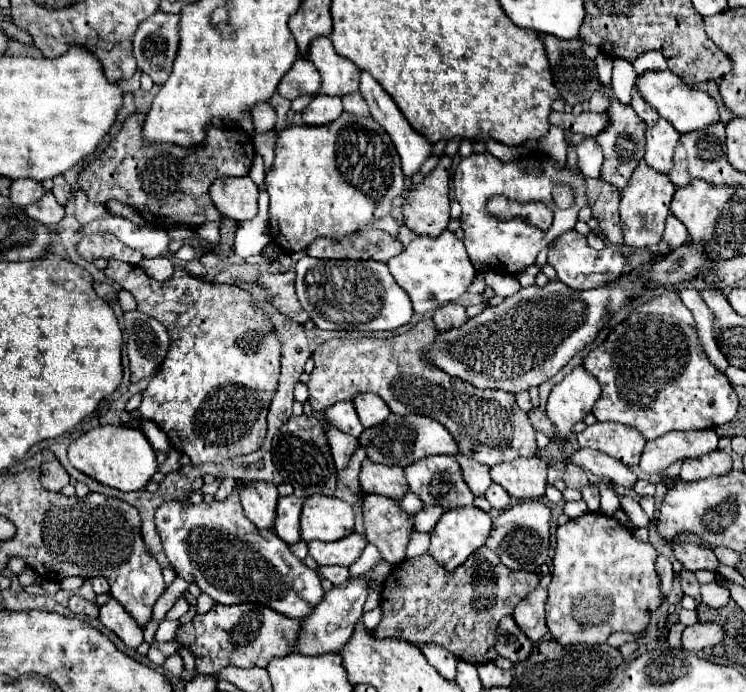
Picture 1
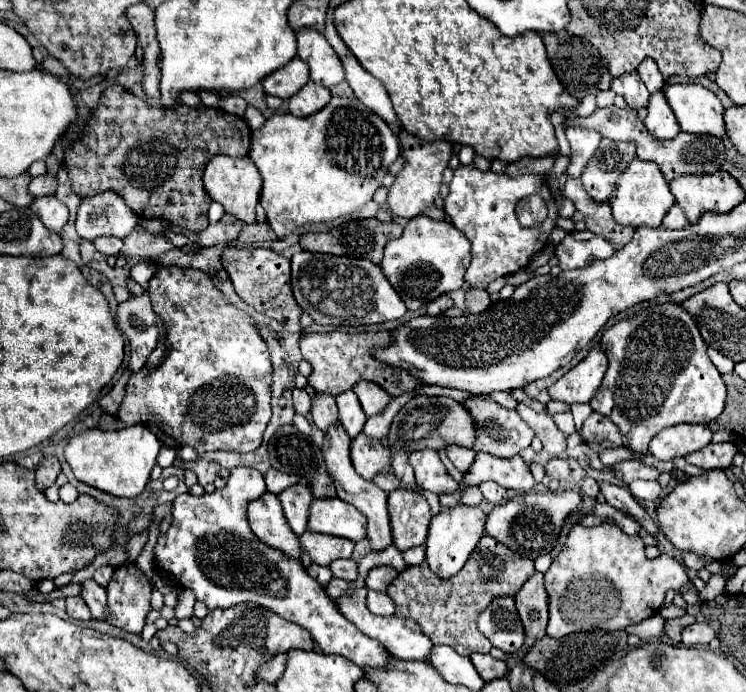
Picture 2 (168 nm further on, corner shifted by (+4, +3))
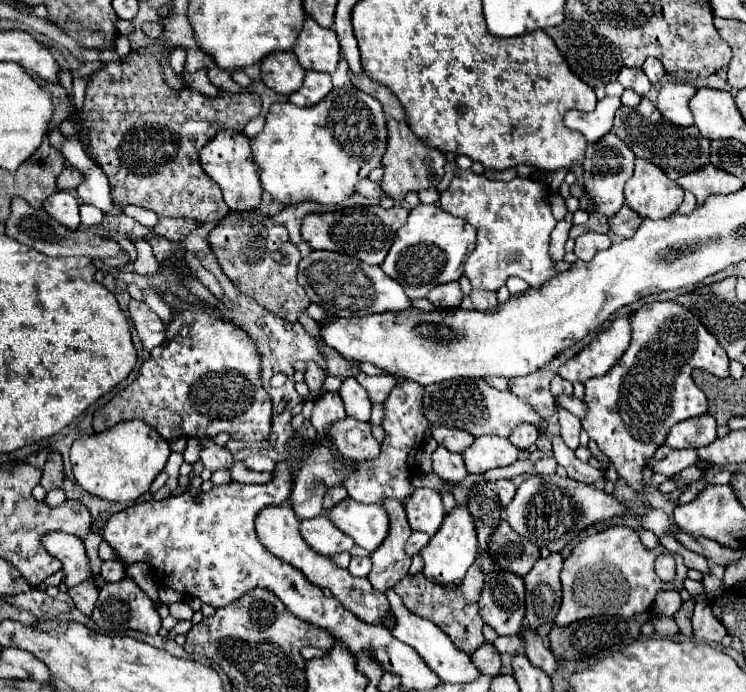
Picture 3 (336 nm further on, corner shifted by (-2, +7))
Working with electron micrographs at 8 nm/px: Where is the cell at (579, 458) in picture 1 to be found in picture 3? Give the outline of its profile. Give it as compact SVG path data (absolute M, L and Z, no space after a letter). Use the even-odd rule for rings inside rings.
M678 449L678 451L672 451L670 455L666 455L664 459L660 459L656 471L672 477L672 475L680 473L682 469L686 469L686 467L690 467L694 463L698 463L696 449Z

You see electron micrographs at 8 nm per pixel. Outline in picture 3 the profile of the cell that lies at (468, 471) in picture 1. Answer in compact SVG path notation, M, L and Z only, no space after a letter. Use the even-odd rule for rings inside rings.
M432 425L432 437L440 445L450 449L452 453L464 453L464 449L470 445L470 441L474 441L474 437L470 433L466 433L464 429L446 427L446 425Z

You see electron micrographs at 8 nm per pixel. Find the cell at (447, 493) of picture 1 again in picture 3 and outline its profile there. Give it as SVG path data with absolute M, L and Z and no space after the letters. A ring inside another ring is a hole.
M442 445L434 451L432 461L434 461L434 473L438 473L442 479L446 479L450 483L460 483L468 475L462 455L450 453Z

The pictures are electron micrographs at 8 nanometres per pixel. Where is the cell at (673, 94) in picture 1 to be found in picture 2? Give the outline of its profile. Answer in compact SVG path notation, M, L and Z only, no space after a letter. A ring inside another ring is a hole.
M666 83L662 93L684 133L724 137L724 109L710 89L694 83Z

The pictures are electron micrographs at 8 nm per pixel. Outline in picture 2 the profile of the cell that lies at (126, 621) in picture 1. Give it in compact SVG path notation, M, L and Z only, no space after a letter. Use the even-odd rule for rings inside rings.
M88 579L82 583L82 599L86 601L86 605L90 607L92 611L92 617L98 619L98 621L104 621L104 615L106 615L106 589L100 587L96 581Z

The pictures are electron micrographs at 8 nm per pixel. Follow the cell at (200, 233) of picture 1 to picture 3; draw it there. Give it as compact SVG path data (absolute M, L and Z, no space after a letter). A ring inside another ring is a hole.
M230 129L218 131L216 137L212 137L208 141L208 145L202 147L200 165L206 171L206 175L212 177L220 185L220 189L224 193L224 201L230 209L246 211L246 209L254 209L260 205L262 185L258 179L258 167L252 161L250 139L244 133L230 131Z

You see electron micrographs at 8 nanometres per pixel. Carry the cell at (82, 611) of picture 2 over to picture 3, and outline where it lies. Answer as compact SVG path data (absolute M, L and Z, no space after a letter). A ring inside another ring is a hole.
M88 579L88 581L82 581L74 587L68 589L72 601L76 603L76 607L84 613L84 615L92 615L92 609L96 605L96 599L98 599L98 587L94 583L94 579Z

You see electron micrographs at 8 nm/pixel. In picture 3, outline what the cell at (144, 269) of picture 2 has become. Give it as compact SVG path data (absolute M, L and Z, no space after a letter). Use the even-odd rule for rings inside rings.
M130 301L130 319L134 321L134 327L142 339L144 349L152 351L154 347L162 345L166 339L166 325L160 321L160 317L144 303L144 301Z

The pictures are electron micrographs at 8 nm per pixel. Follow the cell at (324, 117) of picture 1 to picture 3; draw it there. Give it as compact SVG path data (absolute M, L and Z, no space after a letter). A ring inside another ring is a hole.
M306 71L304 85L296 93L292 93L288 99L300 107L310 107L322 101L330 91L332 91L332 81L328 73Z

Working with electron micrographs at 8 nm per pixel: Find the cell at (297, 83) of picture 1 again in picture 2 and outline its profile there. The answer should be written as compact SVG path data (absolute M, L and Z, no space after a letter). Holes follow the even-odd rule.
M294 57L288 65L280 67L276 73L268 75L262 85L268 95L280 97L280 99L290 99L296 95L306 83L310 81L310 69L304 61Z

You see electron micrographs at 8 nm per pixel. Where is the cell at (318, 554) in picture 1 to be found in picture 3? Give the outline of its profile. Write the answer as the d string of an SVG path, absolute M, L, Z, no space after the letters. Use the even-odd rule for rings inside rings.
M320 513L318 517L312 519L302 519L300 521L300 535L304 541L320 555L336 555L342 551L350 551L354 547L354 541L350 535L342 533L326 513Z

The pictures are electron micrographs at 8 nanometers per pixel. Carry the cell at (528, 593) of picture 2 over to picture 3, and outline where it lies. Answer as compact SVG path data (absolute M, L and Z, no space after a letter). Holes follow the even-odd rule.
M550 553L546 559L538 559L524 577L526 583L526 625L540 629L554 623L562 603L562 555Z

